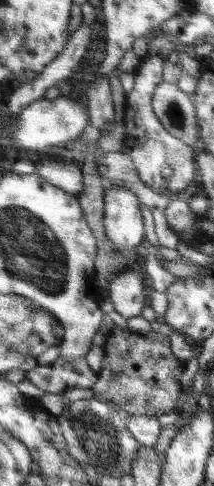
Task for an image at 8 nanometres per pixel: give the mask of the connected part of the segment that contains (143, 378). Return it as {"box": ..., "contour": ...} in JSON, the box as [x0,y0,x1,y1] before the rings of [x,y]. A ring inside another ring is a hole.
{"box":[91,323,186,418],"contour":[[[115,323],[112,329],[106,330],[101,370],[91,387],[95,398],[101,402],[113,401],[120,406],[118,412],[128,416],[137,414],[160,418],[177,410],[177,399],[182,393],[180,377],[186,363],[172,352],[170,337],[152,329],[148,335],[127,332]]]}

